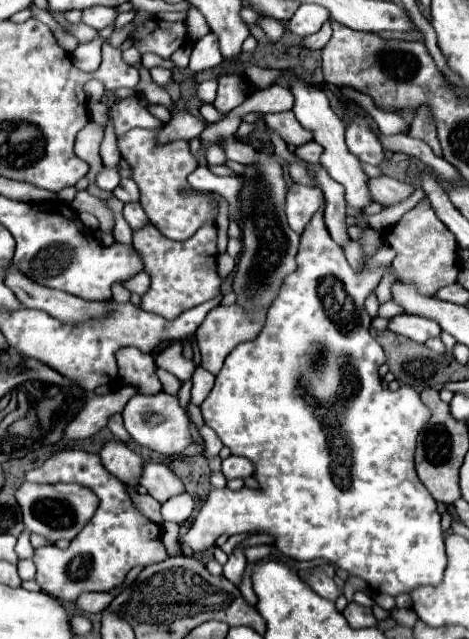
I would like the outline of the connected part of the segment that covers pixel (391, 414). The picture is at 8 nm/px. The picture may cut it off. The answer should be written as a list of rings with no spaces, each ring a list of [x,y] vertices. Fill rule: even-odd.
[[[321,205],[321,209],[313,215],[311,223],[303,231],[301,247],[299,247],[299,253],[297,253],[297,271],[285,277],[281,291],[279,291],[279,297],[275,299],[275,305],[271,305],[261,333],[253,341],[237,345],[227,355],[225,365],[223,365],[221,373],[217,375],[213,391],[209,393],[209,397],[201,405],[205,423],[219,435],[223,445],[227,445],[233,455],[243,455],[243,457],[247,457],[255,463],[255,479],[259,481],[259,489],[247,489],[247,487],[243,487],[241,491],[231,491],[227,487],[225,489],[211,489],[211,493],[209,493],[207,501],[203,503],[199,515],[195,517],[191,529],[187,531],[187,535],[181,537],[181,545],[189,547],[195,553],[201,553],[201,551],[207,551],[209,547],[213,547],[215,541],[221,535],[231,537],[231,535],[247,533],[247,531],[263,531],[263,533],[277,537],[275,545],[287,557],[291,557],[295,561],[329,559],[329,561],[337,563],[341,569],[345,569],[349,575],[357,575],[357,577],[365,579],[375,591],[395,597],[399,593],[411,593],[411,589],[415,589],[415,585],[437,585],[443,579],[443,571],[445,571],[445,565],[447,565],[445,545],[443,545],[443,529],[441,529],[441,523],[439,523],[441,515],[437,511],[437,503],[431,497],[431,493],[427,491],[427,487],[419,481],[417,471],[415,471],[417,435],[421,433],[421,429],[431,419],[431,411],[423,405],[419,393],[413,387],[401,387],[399,391],[393,393],[383,385],[383,381],[379,377],[379,367],[385,361],[385,353],[383,353],[381,345],[369,333],[371,317],[365,311],[365,297],[377,287],[383,271],[391,265],[395,251],[391,251],[391,247],[383,245],[373,255],[373,259],[367,261],[367,269],[363,271],[363,275],[355,273],[349,267],[343,249],[339,245],[335,245],[335,241],[331,241],[331,235],[327,233],[327,227],[325,227],[325,221],[323,221],[323,209],[325,209],[325,205]],[[315,345],[323,345],[323,349],[327,349],[327,365],[323,365],[323,373],[315,373],[315,365],[311,365],[311,353],[315,353]]]

